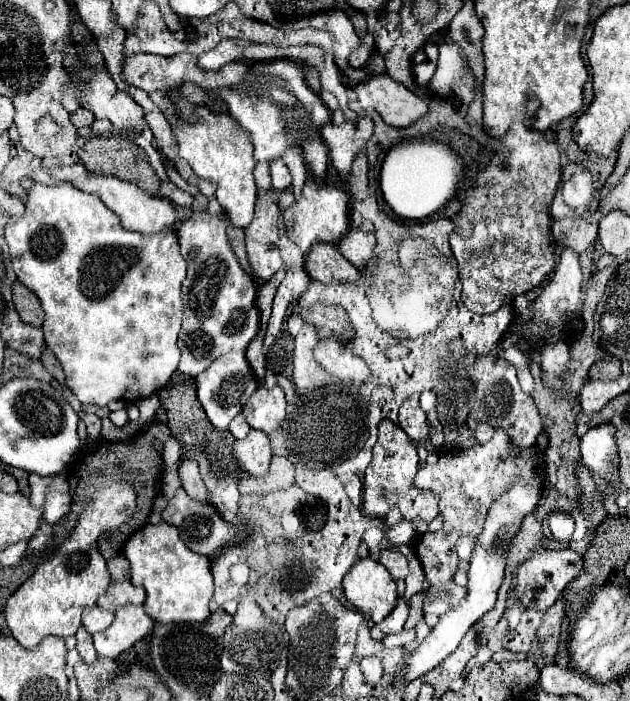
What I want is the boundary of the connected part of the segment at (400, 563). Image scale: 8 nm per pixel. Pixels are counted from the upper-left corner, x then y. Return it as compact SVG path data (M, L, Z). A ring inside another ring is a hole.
M386 548L386 550L380 552L378 560L380 560L382 566L386 566L386 570L390 572L390 576L392 576L394 580L406 578L408 572L410 572L410 570L408 570L408 560L406 560L406 556L404 556L402 552L398 552L398 550Z

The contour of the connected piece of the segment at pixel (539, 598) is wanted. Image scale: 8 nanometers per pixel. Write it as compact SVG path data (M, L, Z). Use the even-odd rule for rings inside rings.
M536 550L530 560L518 566L518 582L514 586L514 594L524 608L546 612L564 592L564 588L580 574L583 568L583 558L574 550Z

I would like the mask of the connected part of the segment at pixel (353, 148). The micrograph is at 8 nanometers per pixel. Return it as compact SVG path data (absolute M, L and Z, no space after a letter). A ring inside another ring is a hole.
M360 118L360 120L346 120L340 126L326 124L322 128L322 138L328 146L328 158L338 170L340 176L350 176L350 166L354 162L354 156L366 146L374 130L372 118Z

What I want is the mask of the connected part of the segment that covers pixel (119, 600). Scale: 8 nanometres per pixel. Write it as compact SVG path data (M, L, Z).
M124 580L124 582L112 582L104 598L100 600L100 604L104 608L114 610L124 604L144 604L144 600L146 600L146 592L142 588L132 586L128 580Z

